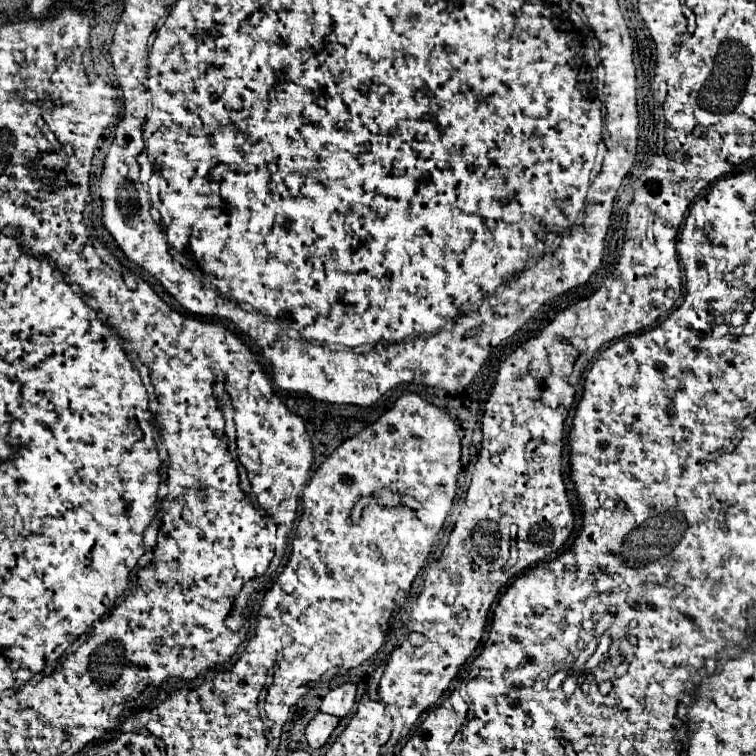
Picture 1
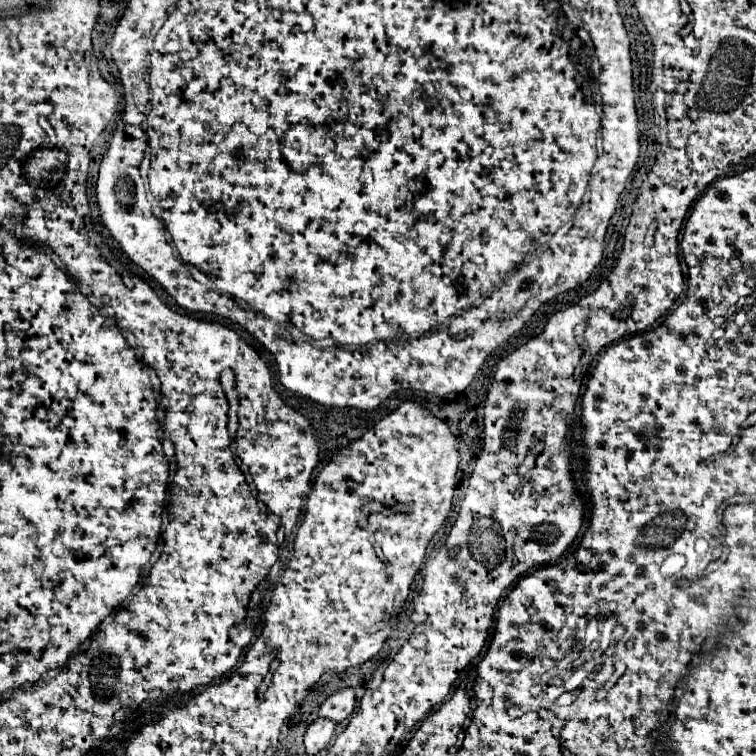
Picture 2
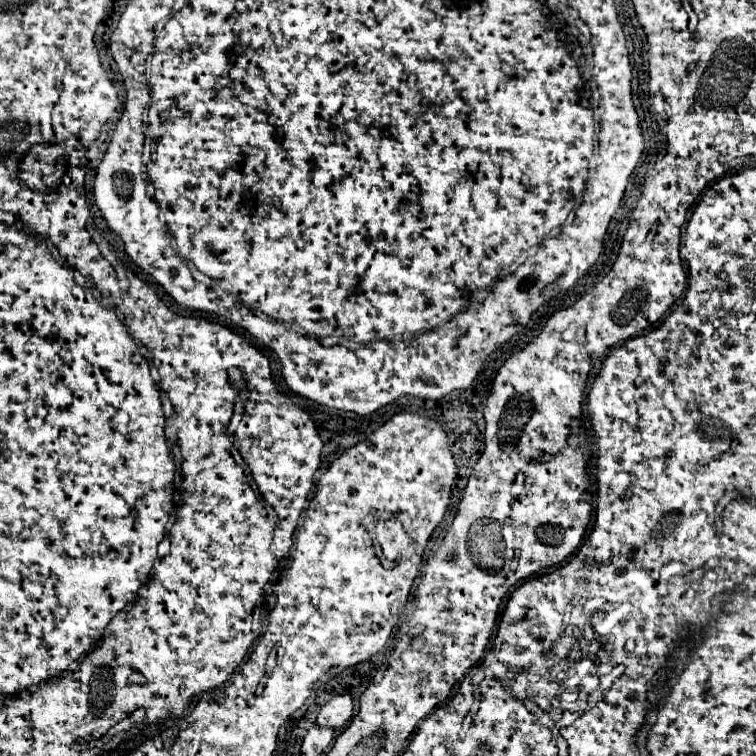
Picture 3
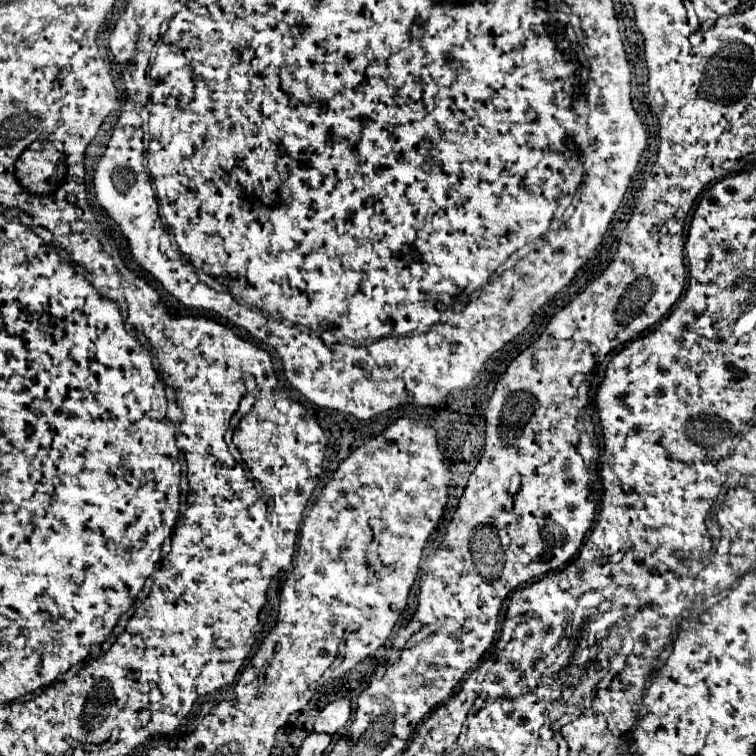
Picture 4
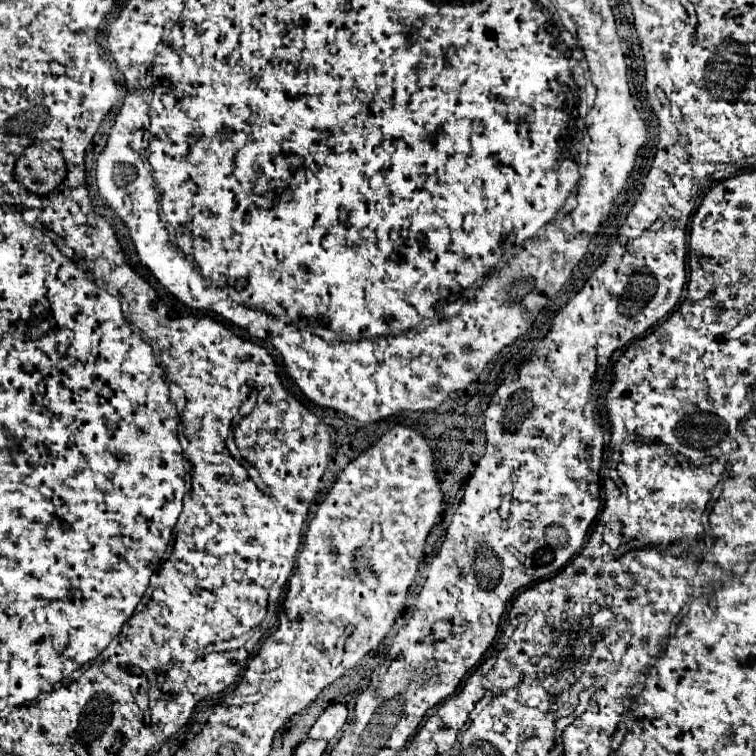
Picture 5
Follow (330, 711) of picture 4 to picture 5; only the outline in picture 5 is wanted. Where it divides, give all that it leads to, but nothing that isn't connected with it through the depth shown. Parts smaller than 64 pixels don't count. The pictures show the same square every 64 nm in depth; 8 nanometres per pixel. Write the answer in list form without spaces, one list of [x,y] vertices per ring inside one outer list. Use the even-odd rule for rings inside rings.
[[[340,702],[330,704],[330,706],[320,714],[320,718],[314,722],[314,726],[310,728],[308,738],[314,738],[314,740],[318,740],[318,738],[332,740],[332,738],[338,734],[338,730],[346,724],[346,718],[348,718],[348,708],[346,708],[346,704],[340,704]]]

